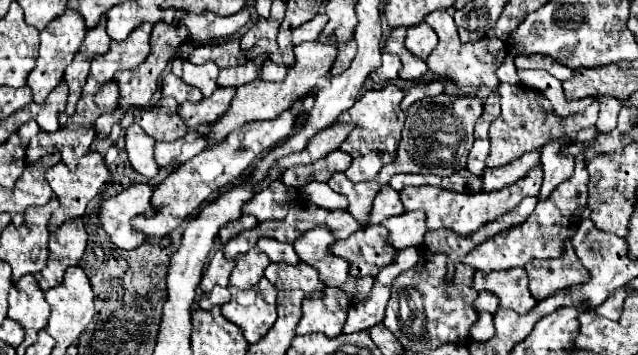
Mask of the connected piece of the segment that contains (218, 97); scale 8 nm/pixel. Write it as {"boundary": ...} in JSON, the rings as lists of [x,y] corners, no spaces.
{"boundary":[[[219,87],[211,99],[201,99],[195,105],[185,101],[183,105],[177,107],[177,113],[185,121],[187,129],[193,129],[197,125],[207,125],[211,121],[217,121],[229,109],[233,97],[235,97],[235,89],[231,89],[231,87],[221,89]]]}

